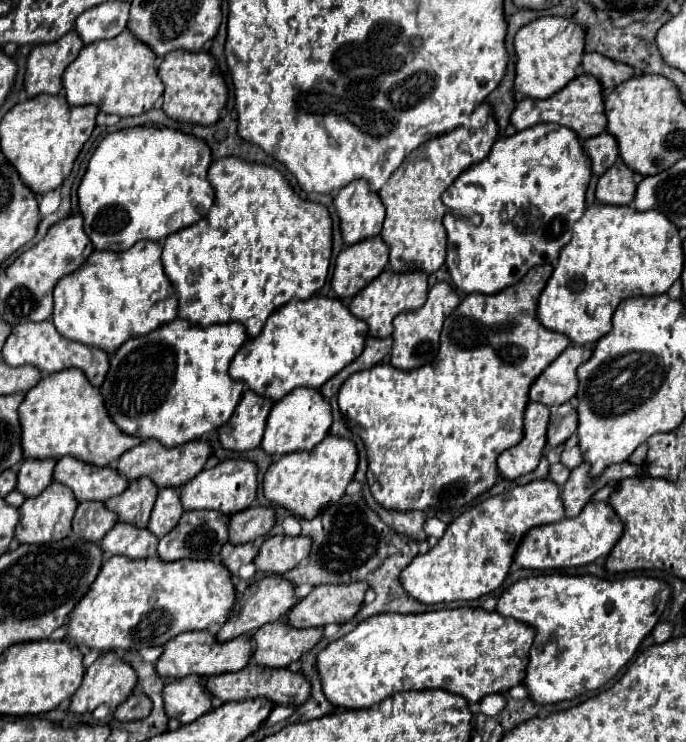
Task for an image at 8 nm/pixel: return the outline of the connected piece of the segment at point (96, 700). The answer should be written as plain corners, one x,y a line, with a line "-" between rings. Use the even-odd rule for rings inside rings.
108,651
86,669
82,685
72,695
68,711
74,715
82,715
92,713
98,705
106,705
110,709
118,707
128,699
134,685
134,669
122,663
122,659
114,651

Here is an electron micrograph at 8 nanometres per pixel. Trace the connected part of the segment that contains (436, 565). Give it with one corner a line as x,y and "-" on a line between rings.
548,479
514,487
502,495
460,513
444,531
442,539
424,555
416,555
400,573
402,589
420,603
478,599
498,589
508,575
514,551
524,533
538,525
556,523
564,517
560,489

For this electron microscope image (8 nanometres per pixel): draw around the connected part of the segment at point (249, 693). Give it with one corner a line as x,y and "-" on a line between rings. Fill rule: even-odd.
248,663
244,669
234,671
234,673
214,675
214,677
206,679
204,687
206,687
208,695
218,699
220,703
248,701
248,699
264,697
264,699
270,699
274,705
300,707
310,697
310,683
300,673
292,673
288,669
266,669
266,667
260,667
260,665
254,665
254,663

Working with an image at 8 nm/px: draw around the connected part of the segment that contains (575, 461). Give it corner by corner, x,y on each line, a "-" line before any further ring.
574,447
574,449
566,449
566,451
562,453
562,459
560,459
560,463
562,463
564,467
568,467
568,469
574,469
574,467
578,467
578,465
582,463
580,449
578,449
578,447

